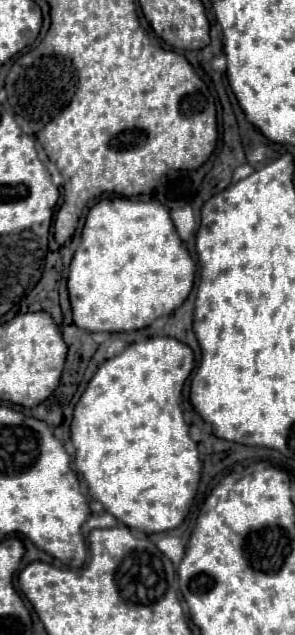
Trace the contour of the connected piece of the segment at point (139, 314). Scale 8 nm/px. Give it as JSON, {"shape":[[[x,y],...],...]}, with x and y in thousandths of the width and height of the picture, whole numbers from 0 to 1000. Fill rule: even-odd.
{"shape":[[[424,310],[342,313],[288,345],[275,386],[234,417],[227,458],[247,490],[247,506],[288,521],[458,521],[512,512],[525,502],[586,493],[634,471],[661,439],[661,414],[607,376],[573,332],[532,317],[444,317]]]}

